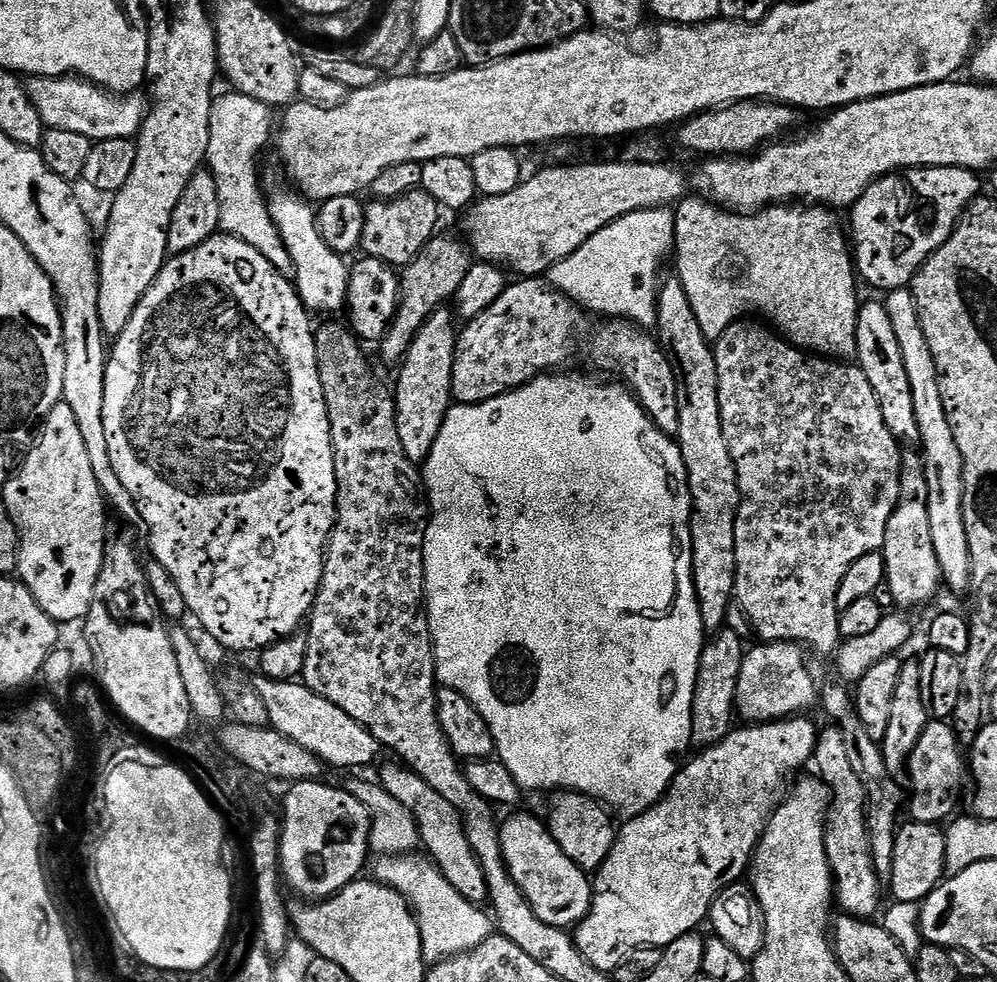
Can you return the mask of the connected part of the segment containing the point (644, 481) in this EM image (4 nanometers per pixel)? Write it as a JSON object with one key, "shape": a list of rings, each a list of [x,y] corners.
{"shape":[[[560,370],[560,371],[557,371],[557,372],[556,372],[556,373],[555,373],[555,374],[545,374],[545,375],[542,375],[542,376],[535,376],[535,378],[534,378],[534,379],[532,379],[532,380],[531,380],[531,381],[530,381],[530,383],[528,383],[528,384],[523,384],[523,385],[522,385],[522,386],[521,386],[521,387],[520,387],[520,388],[516,388],[516,389],[515,389],[515,390],[513,390],[513,391],[512,391],[512,392],[507,392],[507,393],[506,393],[506,394],[502,394],[502,395],[501,395],[501,396],[499,396],[499,397],[498,397],[498,398],[490,398],[490,399],[489,399],[489,400],[487,400],[487,401],[486,401],[486,402],[482,402],[482,403],[481,403],[481,404],[456,404],[456,405],[455,405],[455,406],[453,406],[453,407],[451,407],[451,408],[449,408],[449,410],[448,410],[448,413],[447,413],[447,414],[446,414],[446,418],[445,418],[445,419],[444,419],[444,421],[443,421],[443,422],[442,422],[442,430],[441,430],[441,431],[440,431],[440,433],[439,433],[439,434],[438,434],[438,438],[437,438],[437,439],[436,439],[436,441],[435,441],[435,442],[434,442],[434,446],[433,446],[433,447],[432,447],[432,449],[431,449],[431,450],[430,450],[430,454],[429,454],[429,455],[428,455],[428,459],[427,459],[427,460],[425,460],[425,461],[424,461],[424,463],[423,463],[423,465],[422,465],[422,484],[423,484],[423,487],[424,487],[424,488],[425,488],[425,489],[426,489],[426,495],[427,495],[427,497],[428,497],[428,502],[429,502],[429,505],[430,505],[430,523],[429,523],[429,526],[428,526],[428,534],[427,534],[427,537],[426,537],[426,539],[425,539],[425,542],[424,542],[424,569],[425,569],[425,570],[426,570],[426,586],[425,586],[425,587],[424,587],[424,591],[425,591],[425,593],[426,593],[426,611],[427,611],[427,614],[428,614],[428,620],[429,620],[429,622],[430,622],[430,623],[432,623],[432,643],[433,643],[433,644],[435,644],[435,645],[436,645],[436,670],[437,670],[437,673],[438,673],[438,680],[439,680],[439,683],[440,683],[440,684],[441,684],[441,685],[443,685],[443,687],[445,687],[445,688],[457,688],[457,690],[459,690],[459,691],[460,691],[460,692],[461,692],[461,694],[462,694],[462,695],[464,695],[464,696],[465,696],[465,697],[466,697],[466,699],[467,699],[467,700],[469,700],[469,701],[470,701],[470,703],[471,703],[471,704],[472,704],[472,705],[474,705],[474,706],[475,706],[475,708],[477,708],[477,710],[478,710],[478,711],[480,711],[480,713],[481,713],[481,714],[482,714],[482,716],[483,716],[483,717],[484,717],[484,718],[486,718],[486,722],[487,722],[487,723],[488,723],[488,725],[489,725],[489,726],[490,726],[490,730],[491,730],[491,731],[492,731],[492,733],[493,733],[493,734],[494,734],[494,738],[495,738],[495,739],[496,739],[496,752],[497,752],[497,753],[498,753],[498,759],[499,759],[499,760],[501,760],[501,761],[502,761],[502,762],[503,762],[503,763],[504,763],[504,765],[505,765],[505,766],[507,766],[507,768],[508,768],[508,769],[509,769],[509,770],[510,770],[510,774],[514,774],[514,778],[515,778],[515,779],[516,779],[516,781],[518,781],[518,782],[519,782],[519,784],[520,784],[520,787],[521,787],[521,789],[524,789],[524,790],[527,790],[527,791],[528,791],[528,788],[529,788],[529,790],[530,790],[530,791],[532,791],[532,792],[536,792],[536,791],[538,791],[538,790],[539,790],[539,788],[548,788],[548,789],[547,789],[547,790],[567,790],[567,791],[570,791],[570,792],[581,792],[581,793],[582,793],[582,794],[586,794],[586,795],[587,795],[587,796],[593,796],[593,797],[594,797],[594,798],[595,798],[595,800],[598,800],[598,801],[600,801],[600,803],[601,803],[601,804],[603,804],[603,805],[605,805],[605,806],[607,806],[607,807],[608,807],[608,808],[609,808],[609,809],[612,809],[612,810],[615,810],[615,811],[616,811],[616,812],[617,812],[617,813],[619,813],[619,812],[618,812],[618,811],[620,811],[620,812],[625,812],[625,814],[626,814],[626,815],[625,815],[625,817],[628,817],[628,818],[631,818],[631,817],[633,817],[633,816],[641,816],[641,814],[643,814],[643,812],[645,812],[645,810],[646,810],[646,809],[647,809],[647,808],[652,808],[652,807],[653,807],[653,806],[655,806],[655,805],[656,805],[656,803],[657,803],[657,802],[659,802],[659,801],[660,801],[660,800],[661,800],[661,798],[662,798],[662,797],[664,797],[664,793],[665,793],[665,792],[667,792],[667,790],[668,790],[668,788],[669,788],[669,786],[670,786],[670,785],[671,785],[671,784],[672,784],[672,780],[673,780],[673,778],[674,778],[674,777],[676,777],[676,774],[677,774],[677,772],[679,772],[679,771],[680,771],[680,769],[681,769],[681,767],[682,767],[682,765],[683,765],[683,764],[684,764],[684,763],[685,763],[685,760],[686,760],[686,757],[687,757],[687,756],[688,756],[688,755],[689,755],[689,752],[688,752],[688,748],[689,748],[689,749],[691,749],[691,748],[692,748],[692,747],[693,747],[693,742],[692,742],[692,717],[693,717],[693,715],[694,715],[694,705],[695,705],[695,703],[696,703],[696,679],[697,679],[697,678],[698,678],[698,666],[699,666],[699,665],[700,665],[700,655],[701,655],[701,654],[702,654],[702,650],[703,650],[703,649],[704,649],[704,645],[705,645],[705,643],[706,643],[706,633],[705,633],[705,631],[704,631],[704,622],[703,622],[703,620],[702,620],[702,614],[701,614],[701,613],[700,613],[700,599],[699,599],[699,597],[697,597],[697,596],[696,596],[696,582],[695,582],[695,580],[694,580],[694,578],[693,578],[693,577],[692,577],[692,495],[691,495],[691,494],[690,494],[690,490],[689,490],[689,489],[688,489],[688,475],[687,475],[687,474],[686,474],[686,466],[685,466],[685,465],[684,465],[684,459],[683,459],[683,458],[682,458],[682,454],[681,454],[681,453],[680,453],[680,445],[679,445],[679,443],[677,443],[677,441],[676,441],[676,440],[675,440],[675,439],[673,439],[673,437],[672,437],[672,436],[671,436],[671,435],[669,435],[669,433],[667,433],[667,432],[664,432],[664,431],[663,431],[663,430],[662,430],[662,429],[660,429],[660,427],[659,427],[659,426],[658,426],[658,425],[656,425],[656,423],[655,423],[655,422],[654,422],[654,421],[652,421],[652,418],[651,418],[651,416],[649,416],[649,415],[648,415],[648,412],[647,412],[647,410],[646,410],[646,409],[645,409],[645,408],[644,408],[644,406],[643,406],[643,404],[641,404],[641,403],[640,403],[640,401],[639,401],[639,399],[637,399],[637,397],[636,397],[636,396],[635,396],[635,395],[633,395],[633,393],[632,393],[632,392],[631,392],[631,391],[629,391],[629,389],[628,389],[628,388],[627,388],[627,387],[625,387],[625,385],[624,385],[624,384],[623,384],[623,383],[620,383],[620,382],[612,382],[612,383],[616,383],[616,384],[603,384],[603,382],[602,382],[602,381],[600,381],[600,380],[595,380],[595,378],[594,378],[594,377],[592,377],[592,376],[579,376],[579,374],[578,374],[578,373],[576,373],[576,372],[568,372],[568,371],[569,371],[569,370]]]}

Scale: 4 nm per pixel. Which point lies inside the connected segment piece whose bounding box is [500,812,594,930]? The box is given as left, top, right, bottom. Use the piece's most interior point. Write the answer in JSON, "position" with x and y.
{"position":[561,894]}

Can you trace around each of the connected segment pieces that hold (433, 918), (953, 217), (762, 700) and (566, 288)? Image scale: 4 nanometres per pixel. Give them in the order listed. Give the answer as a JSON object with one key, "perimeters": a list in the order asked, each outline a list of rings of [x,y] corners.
{"perimeters":[[[[366,784],[360,790],[361,800],[368,811],[373,815],[373,828],[371,830],[371,851],[376,855],[386,852],[388,857],[381,862],[374,873],[375,879],[381,884],[387,884],[389,888],[394,888],[401,892],[408,899],[408,903],[412,905],[417,920],[420,921],[420,932],[424,936],[424,947],[427,955],[432,958],[447,958],[456,956],[460,952],[468,952],[471,948],[476,948],[487,936],[493,935],[494,924],[490,919],[489,913],[483,912],[483,907],[477,906],[473,901],[465,898],[454,886],[450,884],[440,867],[436,865],[436,861],[427,855],[421,856],[400,856],[403,852],[412,852],[417,847],[421,847],[422,839],[420,835],[420,823],[414,818],[414,814],[406,806],[402,806],[402,802],[398,802],[398,798],[392,798],[387,790],[379,784],[373,787]]],[[[906,168],[898,172],[891,172],[889,176],[882,176],[873,182],[866,190],[866,194],[852,205],[850,215],[852,215],[852,228],[850,224],[850,236],[854,241],[854,263],[858,269],[858,276],[861,281],[864,280],[868,284],[873,284],[876,288],[884,288],[883,290],[891,290],[893,288],[908,288],[911,285],[916,273],[920,267],[929,260],[932,255],[938,251],[942,245],[952,236],[952,231],[960,222],[961,216],[967,210],[969,204],[981,195],[980,180],[975,171],[971,168]]],[[[760,642],[757,648],[749,647],[744,654],[742,674],[738,676],[738,694],[736,695],[736,712],[741,721],[763,724],[773,720],[787,720],[790,716],[807,713],[812,703],[817,703],[818,688],[816,680],[804,661],[805,649],[791,642]]],[[[667,207],[626,214],[558,262],[551,270],[550,280],[581,309],[601,312],[599,315],[604,318],[627,318],[634,324],[652,326],[658,320],[660,263],[667,256],[669,259],[675,242],[676,218]]]]}

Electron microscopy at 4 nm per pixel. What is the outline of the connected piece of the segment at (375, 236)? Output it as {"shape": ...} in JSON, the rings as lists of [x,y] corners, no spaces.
{"shape":[[[417,190],[393,200],[376,198],[372,202],[373,204],[369,203],[366,208],[368,221],[364,227],[364,243],[362,248],[367,255],[372,256],[375,260],[382,260],[389,266],[397,266],[396,264],[407,266],[411,264],[419,256],[421,250],[441,231],[440,212],[442,213],[442,206],[429,192]]]}

